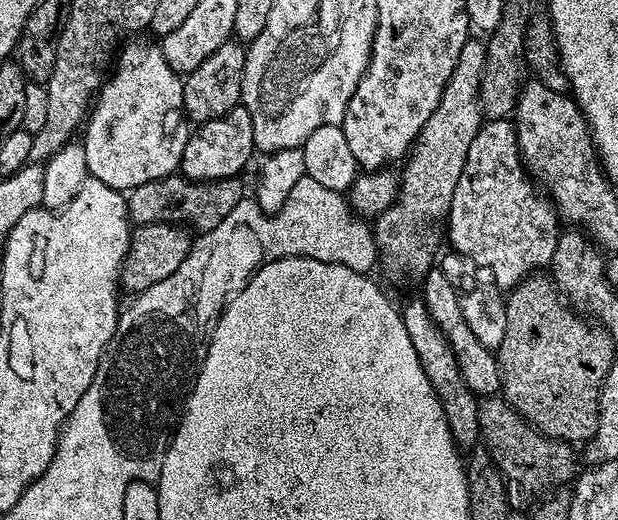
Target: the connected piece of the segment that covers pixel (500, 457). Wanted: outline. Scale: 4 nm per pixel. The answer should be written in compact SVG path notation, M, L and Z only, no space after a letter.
M495 395L481 398L478 403L478 418L482 432L481 444L490 452L490 458L507 482L514 484L515 481L520 488L527 489L530 493L546 495L559 487L569 486L575 480L576 451L566 449L566 446L553 445L553 442L544 441L537 433L532 433L514 417L512 407L505 397Z

